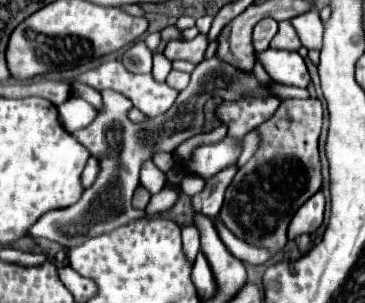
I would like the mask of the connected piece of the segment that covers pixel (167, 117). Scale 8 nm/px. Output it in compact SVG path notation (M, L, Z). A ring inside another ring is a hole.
M211 57L211 59L201 61L193 69L189 85L179 93L177 101L173 103L173 107L167 113L147 119L141 125L129 121L129 117L127 117L129 107L125 111L115 111L107 101L109 97L105 97L103 109L97 113L95 121L89 127L73 133L75 139L81 145L85 145L93 157L97 157L101 161L101 173L99 173L97 181L93 183L93 187L85 189L83 197L75 205L65 207L65 209L53 209L53 211L45 213L29 229L29 235L57 241L63 247L73 247L73 245L81 245L81 241L87 241L89 237L109 233L121 225L127 225L139 217L145 217L143 211L137 211L131 207L131 195L139 185L141 163L145 159L151 159L151 155L155 151L175 151L183 141L201 133L201 127L205 121L203 105L213 95L223 95L229 101L237 101L247 95L265 97L271 93L255 79L253 73L243 73L243 71L219 61L217 57Z

